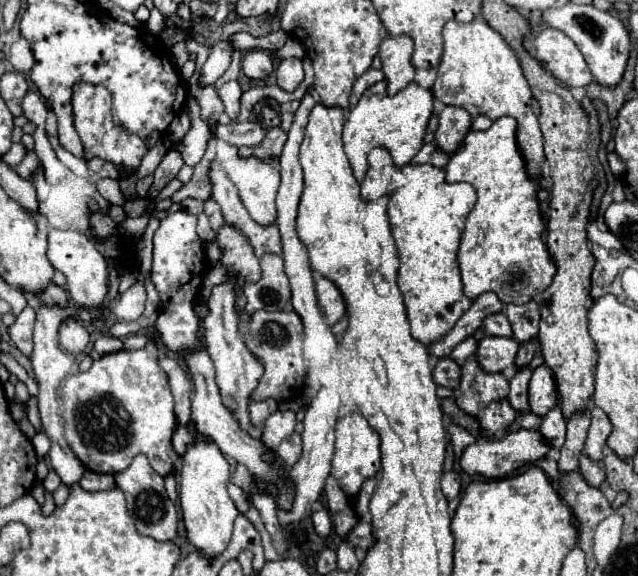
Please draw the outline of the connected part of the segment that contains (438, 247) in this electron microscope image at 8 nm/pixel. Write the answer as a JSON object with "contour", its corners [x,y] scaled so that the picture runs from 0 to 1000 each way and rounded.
{"contour":[[[591,253],[578,264],[578,295],[566,316],[566,337],[575,347],[610,337],[607,375],[629,451],[622,493],[635,517],[647,587],[672,601],[691,590],[738,531],[738,517],[726,507],[716,431],[748,333],[732,316],[704,319],[697,299],[676,285],[619,288],[610,260]]]}

